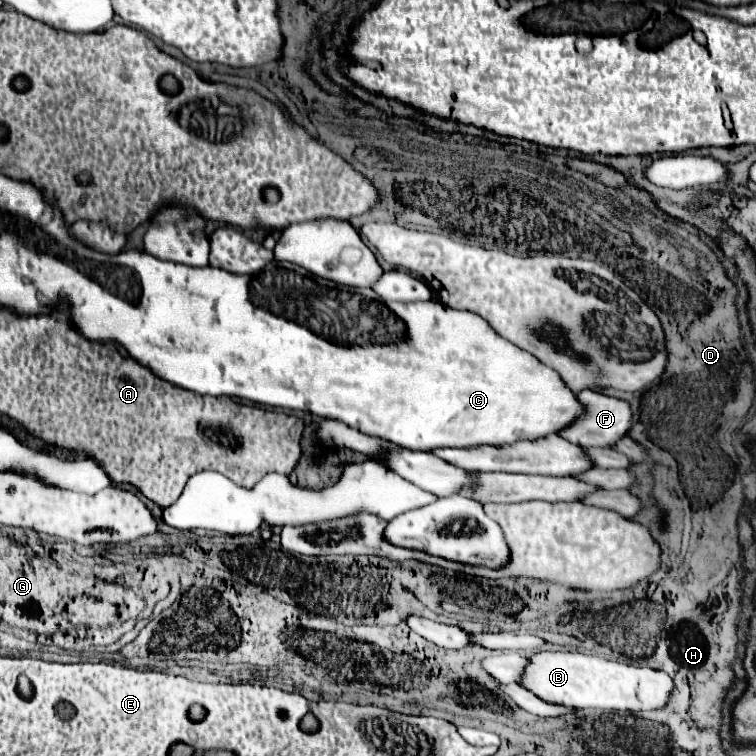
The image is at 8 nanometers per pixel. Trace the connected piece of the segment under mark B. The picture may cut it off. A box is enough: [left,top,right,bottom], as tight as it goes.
[519,651,673,714]

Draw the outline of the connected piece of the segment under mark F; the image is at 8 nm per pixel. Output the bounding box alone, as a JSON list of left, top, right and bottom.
[559,391,633,447]

